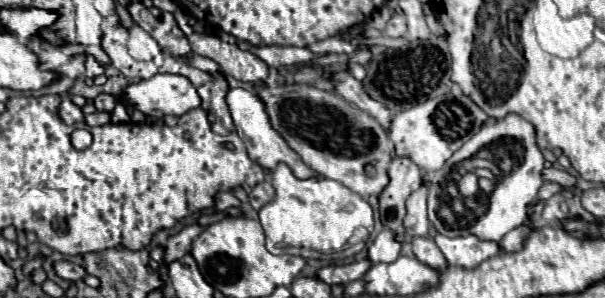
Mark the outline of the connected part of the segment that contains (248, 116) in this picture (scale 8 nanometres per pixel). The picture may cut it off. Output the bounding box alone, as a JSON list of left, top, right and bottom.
[228,88,320,180]

